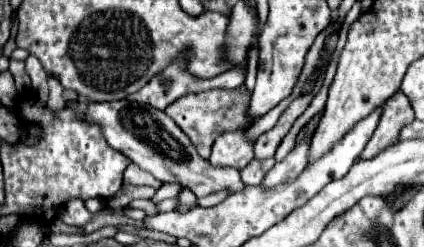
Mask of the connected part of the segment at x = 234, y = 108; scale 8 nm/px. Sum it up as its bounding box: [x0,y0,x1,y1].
[164,85,250,159]

